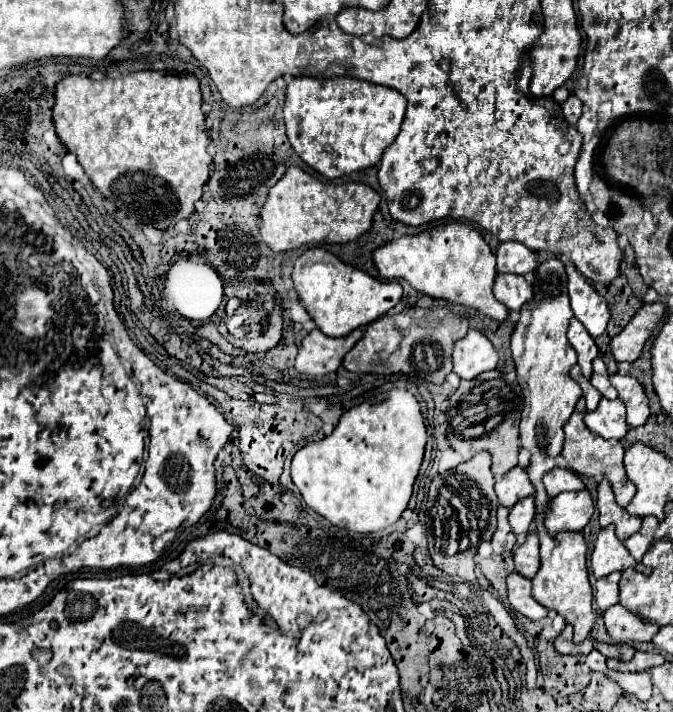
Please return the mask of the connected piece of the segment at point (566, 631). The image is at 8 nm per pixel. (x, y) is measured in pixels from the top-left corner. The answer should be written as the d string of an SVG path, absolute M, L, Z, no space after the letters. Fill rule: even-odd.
M566 625L564 629L562 629L562 633L558 635L558 639L556 639L556 651L558 653L562 653L562 655L570 655L570 625Z

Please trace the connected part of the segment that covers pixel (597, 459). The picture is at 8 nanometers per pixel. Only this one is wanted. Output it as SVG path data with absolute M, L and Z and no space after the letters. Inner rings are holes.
M584 399L578 401L570 421L564 425L564 449L562 449L562 457L564 461L568 463L568 467L572 471L576 471L578 475L584 475L584 477L606 477L610 479L612 483L612 489L614 489L614 495L616 495L616 503L620 507L626 507L634 493L636 493L636 485L628 481L626 477L626 471L624 471L624 465L622 465L622 457L624 457L624 449L620 445L620 441L606 441L606 439L600 439L600 435L592 435L592 431L588 431L588 427L584 425L584 415L586 415L586 405L584 405Z

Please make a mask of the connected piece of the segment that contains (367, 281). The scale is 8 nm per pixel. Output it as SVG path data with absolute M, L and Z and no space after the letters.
M312 247L296 259L292 279L304 309L310 313L318 329L328 337L344 337L354 329L376 321L378 317L386 315L402 297L402 287L398 281L376 279L360 269L354 269L352 265L342 263L322 247Z

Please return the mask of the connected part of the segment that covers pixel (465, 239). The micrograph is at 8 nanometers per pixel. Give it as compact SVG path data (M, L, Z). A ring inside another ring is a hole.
M448 223L418 235L406 235L390 241L374 251L374 263L384 279L406 279L424 295L478 309L498 323L508 319L508 307L504 307L492 293L496 279L496 255L482 235L468 225Z

